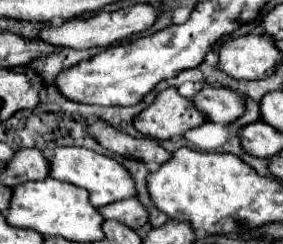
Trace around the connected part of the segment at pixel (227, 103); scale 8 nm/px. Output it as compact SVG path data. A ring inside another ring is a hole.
M205 85L195 97L193 103L207 115L213 123L233 123L245 113L245 95L231 87L213 87Z

